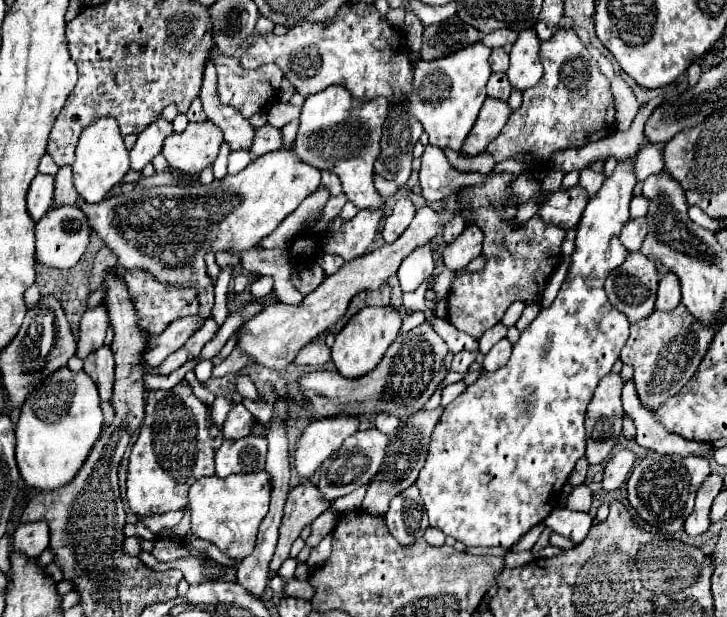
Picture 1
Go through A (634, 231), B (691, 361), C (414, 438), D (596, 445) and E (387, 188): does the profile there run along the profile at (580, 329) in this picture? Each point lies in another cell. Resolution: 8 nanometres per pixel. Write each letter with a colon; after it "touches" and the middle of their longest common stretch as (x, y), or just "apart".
A: touches (621, 240)
B: touches (625, 342)
C: touches (429, 444)
D: touches (586, 411)
E: apart

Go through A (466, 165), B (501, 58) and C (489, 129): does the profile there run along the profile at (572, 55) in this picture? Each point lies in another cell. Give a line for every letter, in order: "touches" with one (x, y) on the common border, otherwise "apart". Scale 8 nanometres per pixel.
A: touches (492, 156)
B: apart
C: touches (499, 132)

